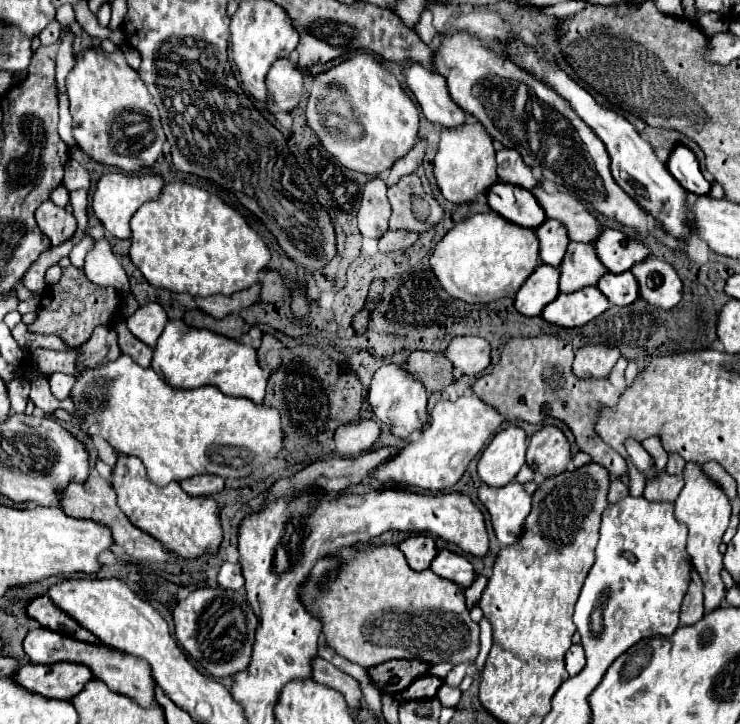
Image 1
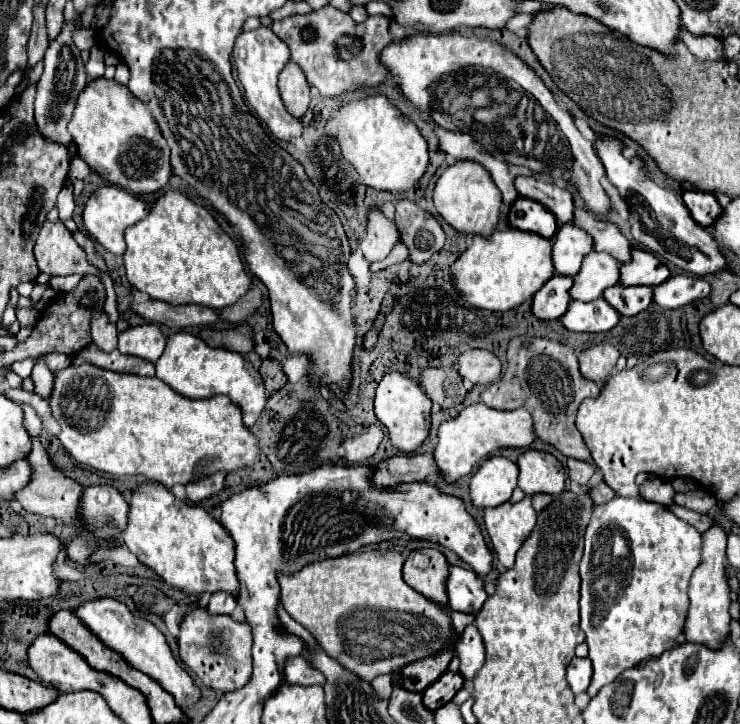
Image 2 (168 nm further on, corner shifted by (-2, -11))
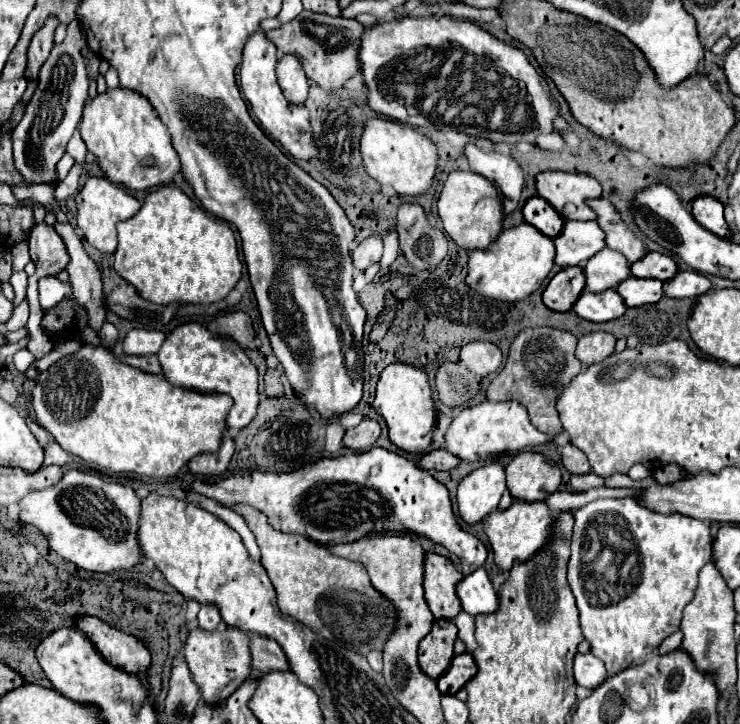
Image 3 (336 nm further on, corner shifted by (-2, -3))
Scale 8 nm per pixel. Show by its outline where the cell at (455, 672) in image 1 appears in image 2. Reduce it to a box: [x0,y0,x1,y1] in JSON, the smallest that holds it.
[456,625,484,683]

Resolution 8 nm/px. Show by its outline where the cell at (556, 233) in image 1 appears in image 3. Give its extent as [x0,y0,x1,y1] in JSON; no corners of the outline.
[554,221,604,267]

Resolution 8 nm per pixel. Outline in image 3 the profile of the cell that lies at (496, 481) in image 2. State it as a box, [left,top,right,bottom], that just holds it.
[458,463,506,525]

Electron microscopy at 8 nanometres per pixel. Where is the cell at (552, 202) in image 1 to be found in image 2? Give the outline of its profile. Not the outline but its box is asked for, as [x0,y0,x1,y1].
[574,209,630,263]

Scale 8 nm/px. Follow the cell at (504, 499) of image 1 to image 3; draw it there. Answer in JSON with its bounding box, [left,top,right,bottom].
[484,501,554,569]

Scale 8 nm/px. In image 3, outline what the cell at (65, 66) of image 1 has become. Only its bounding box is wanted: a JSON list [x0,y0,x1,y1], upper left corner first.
[12,39,88,183]

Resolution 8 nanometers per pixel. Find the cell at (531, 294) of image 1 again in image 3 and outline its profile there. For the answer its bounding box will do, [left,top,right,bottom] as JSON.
[542,267,584,311]

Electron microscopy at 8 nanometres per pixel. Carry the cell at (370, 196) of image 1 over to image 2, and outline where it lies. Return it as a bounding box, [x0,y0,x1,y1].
[360,209,400,263]

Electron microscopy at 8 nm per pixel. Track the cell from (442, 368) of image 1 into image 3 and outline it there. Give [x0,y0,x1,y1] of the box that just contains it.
[436,361,480,407]

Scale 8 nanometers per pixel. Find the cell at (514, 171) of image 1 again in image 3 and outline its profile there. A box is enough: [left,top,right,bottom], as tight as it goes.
[536,171,602,221]

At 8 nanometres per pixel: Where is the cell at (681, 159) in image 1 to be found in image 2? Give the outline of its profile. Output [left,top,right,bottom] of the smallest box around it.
[682,191,722,227]

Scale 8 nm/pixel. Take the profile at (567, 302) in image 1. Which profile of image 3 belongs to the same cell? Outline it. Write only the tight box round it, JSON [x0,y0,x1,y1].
[572,289,626,323]

